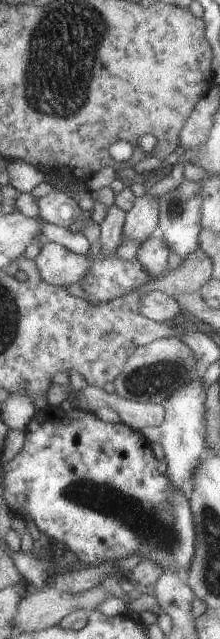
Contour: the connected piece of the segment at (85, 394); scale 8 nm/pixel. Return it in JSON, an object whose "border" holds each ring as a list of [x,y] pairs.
{"border":[[[85,385],[83,389],[75,391],[73,387],[61,387],[65,389],[65,401],[71,401],[71,409],[75,411],[89,411],[95,413],[99,407],[109,407],[113,409],[117,415],[121,415],[121,425],[133,429],[133,431],[141,431],[147,427],[159,427],[165,419],[165,411],[163,405],[155,405],[155,403],[133,403],[127,399],[121,399],[119,395],[111,395],[105,393],[103,389],[97,387],[89,387]]]}

